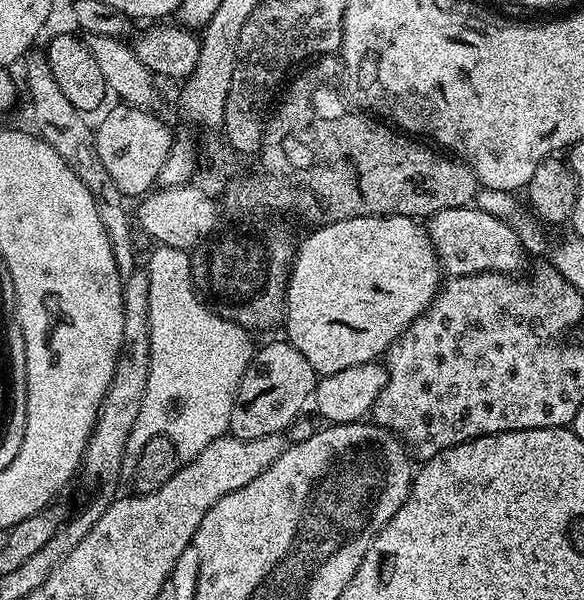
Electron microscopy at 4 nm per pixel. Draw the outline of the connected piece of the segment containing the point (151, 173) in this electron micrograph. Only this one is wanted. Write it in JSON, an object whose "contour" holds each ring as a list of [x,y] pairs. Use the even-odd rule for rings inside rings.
{"contour":[[[123,102],[116,105],[117,108],[105,114],[100,125],[95,125],[98,158],[102,158],[102,166],[106,166],[110,178],[114,178],[114,186],[118,186],[123,196],[140,198],[159,181],[162,166],[172,153],[174,135],[148,108],[136,108]]]}

